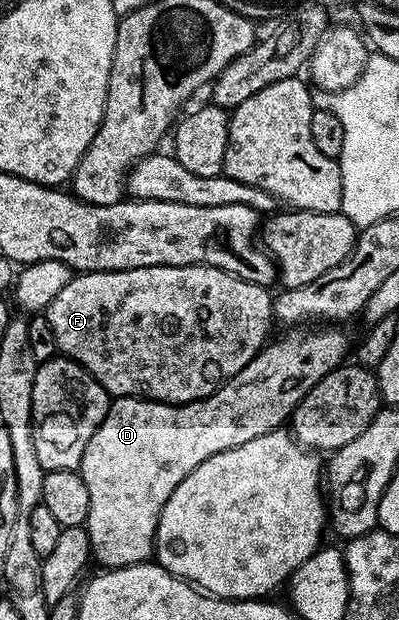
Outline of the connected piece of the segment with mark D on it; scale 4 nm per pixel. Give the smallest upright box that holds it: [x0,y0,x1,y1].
[78,325,348,568]

